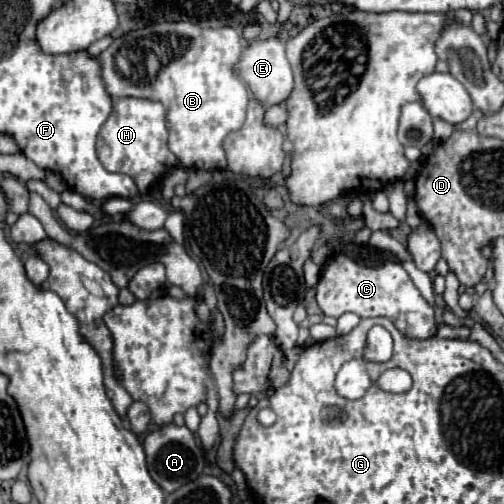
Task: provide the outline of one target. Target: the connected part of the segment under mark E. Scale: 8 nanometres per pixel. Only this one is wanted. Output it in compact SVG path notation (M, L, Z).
M277 39L257 41L251 47L247 47L243 51L241 61L235 65L235 71L241 75L241 79L249 85L255 99L259 99L261 103L279 105L279 103L287 101L287 97L293 91L293 71L291 71L287 57L285 57L285 45Z

